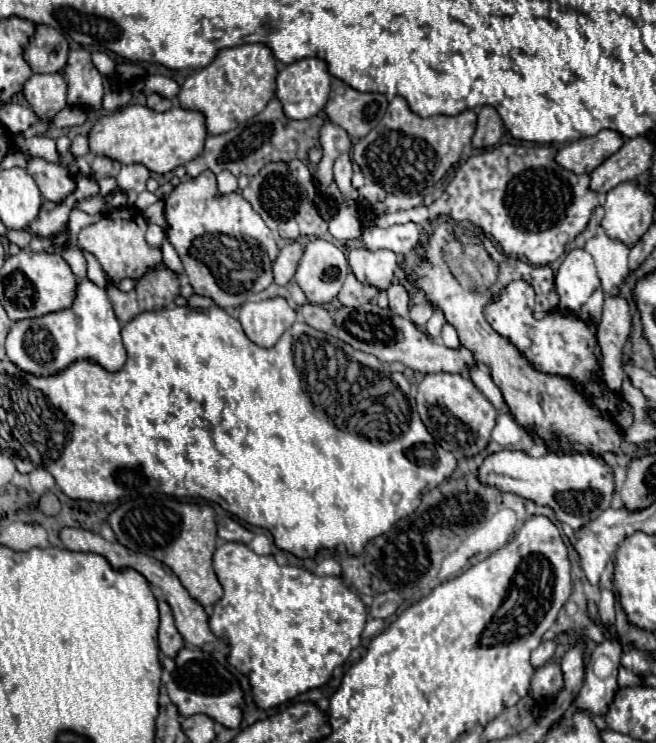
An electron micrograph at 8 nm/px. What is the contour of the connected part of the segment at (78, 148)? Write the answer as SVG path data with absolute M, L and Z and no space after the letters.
M75 136L73 138L73 146L71 146L71 152L75 156L87 156L89 154L89 142L85 136Z

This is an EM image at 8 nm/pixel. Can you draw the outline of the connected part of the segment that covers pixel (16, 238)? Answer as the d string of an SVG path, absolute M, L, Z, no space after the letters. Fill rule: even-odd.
M11 230L11 232L7 234L7 240L13 242L13 244L17 244L19 248L29 246L31 238L33 238L33 236L31 236L31 232L27 232L27 230Z

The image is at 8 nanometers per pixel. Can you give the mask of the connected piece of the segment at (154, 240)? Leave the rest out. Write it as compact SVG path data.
M149 224L149 230L147 230L147 242L151 244L151 246L161 246L161 242L163 242L163 230L157 226L157 224Z

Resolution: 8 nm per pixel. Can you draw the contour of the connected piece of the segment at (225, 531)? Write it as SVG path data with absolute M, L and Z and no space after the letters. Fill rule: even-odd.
M225 516L223 520L219 520L219 538L229 540L229 542L245 542L249 544L255 534L251 530L247 530L245 526L241 526L239 522L235 522L233 518Z

